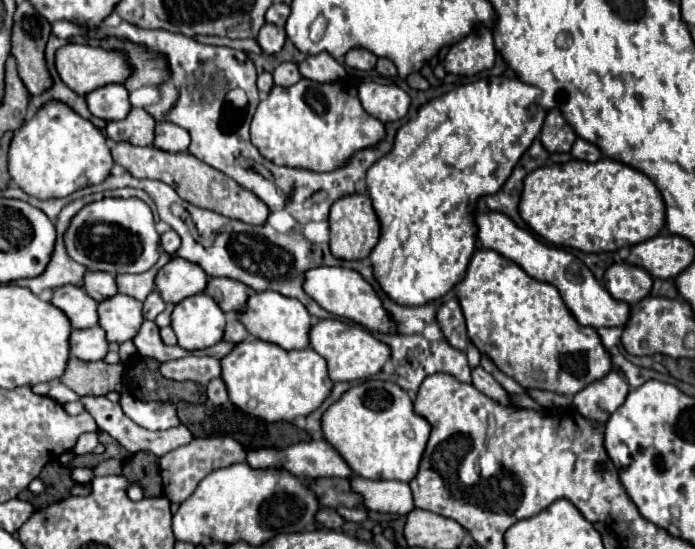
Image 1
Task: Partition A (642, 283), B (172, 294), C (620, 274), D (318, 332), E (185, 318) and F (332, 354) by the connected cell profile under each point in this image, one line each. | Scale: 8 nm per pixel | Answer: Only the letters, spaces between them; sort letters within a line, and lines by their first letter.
A C
B
D F
E

